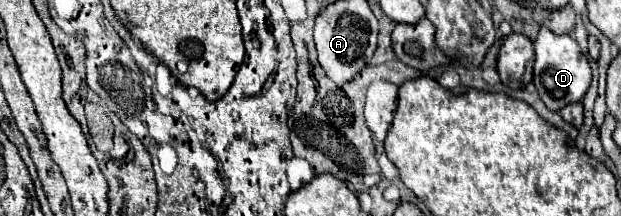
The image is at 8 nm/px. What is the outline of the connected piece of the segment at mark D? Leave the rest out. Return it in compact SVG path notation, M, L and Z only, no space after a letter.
M540 27L538 37L534 41L534 53L534 85L546 107L552 111L560 111L568 103L580 101L582 95L588 91L592 79L590 63L582 55L580 45L570 35L554 35L548 27Z

